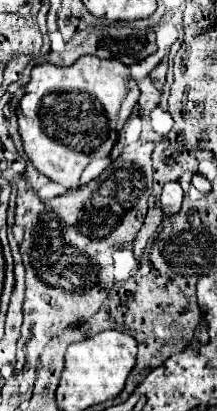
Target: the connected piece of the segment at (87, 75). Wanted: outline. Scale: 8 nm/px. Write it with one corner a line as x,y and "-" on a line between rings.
83,55
73,65
61,67
51,63
39,63
31,69
31,81
25,87
25,95
19,101
17,123
23,141
23,151
35,165
35,169
49,179
65,185
67,189
79,187
83,169
95,157
107,157
119,137
121,125
137,105
139,89
131,79
127,67
117,59
99,59
95,55

